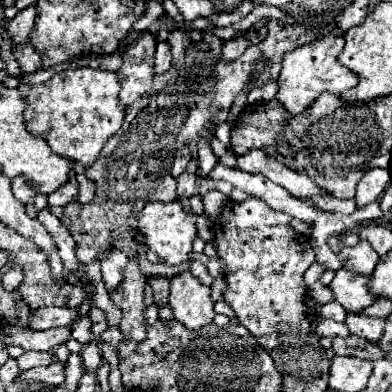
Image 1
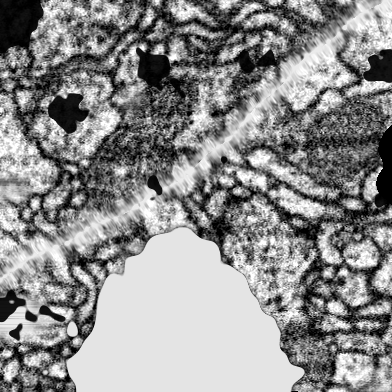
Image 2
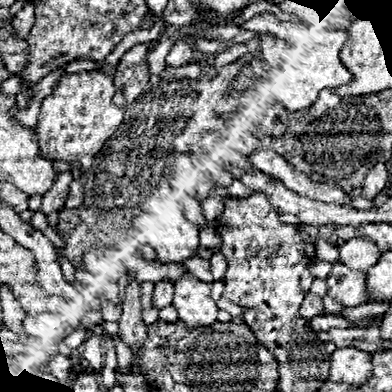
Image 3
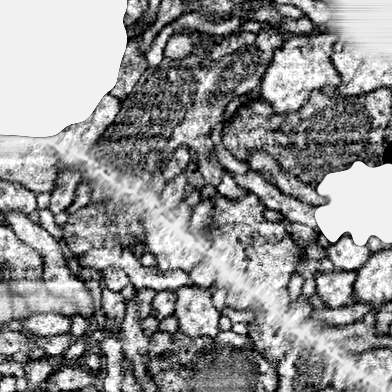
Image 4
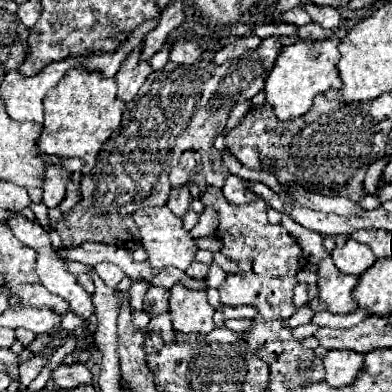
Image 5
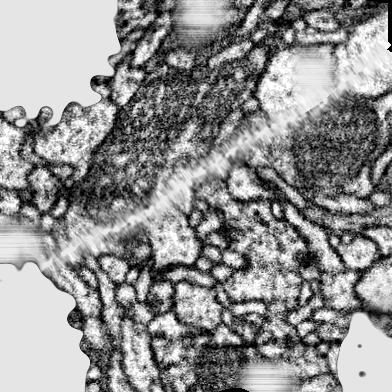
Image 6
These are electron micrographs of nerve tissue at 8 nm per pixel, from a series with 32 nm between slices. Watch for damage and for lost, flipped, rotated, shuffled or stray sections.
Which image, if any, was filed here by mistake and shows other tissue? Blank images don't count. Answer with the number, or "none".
none

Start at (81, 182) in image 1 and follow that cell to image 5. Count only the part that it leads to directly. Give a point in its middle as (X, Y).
(73, 195)

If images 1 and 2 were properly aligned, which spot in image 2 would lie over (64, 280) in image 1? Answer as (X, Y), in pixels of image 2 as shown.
(68, 277)

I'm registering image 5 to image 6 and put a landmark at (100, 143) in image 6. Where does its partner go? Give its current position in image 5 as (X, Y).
(106, 139)

